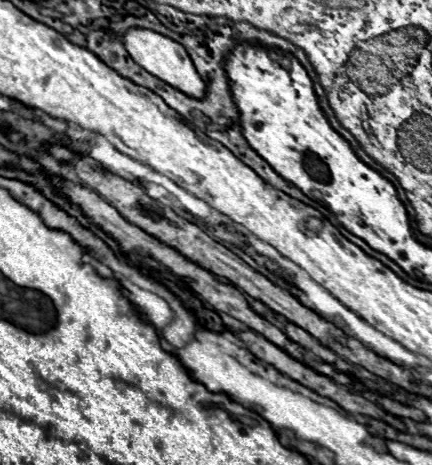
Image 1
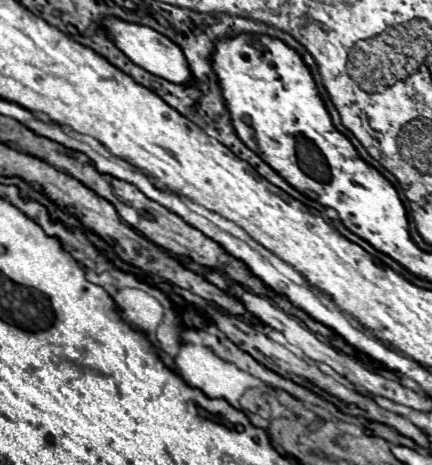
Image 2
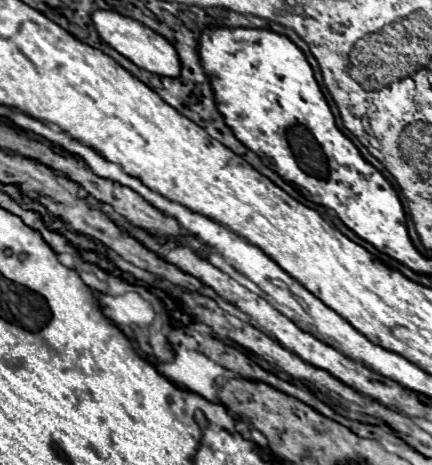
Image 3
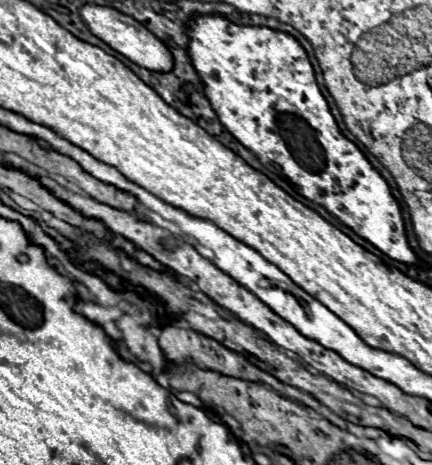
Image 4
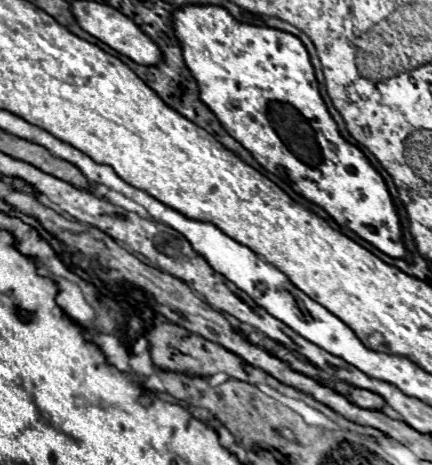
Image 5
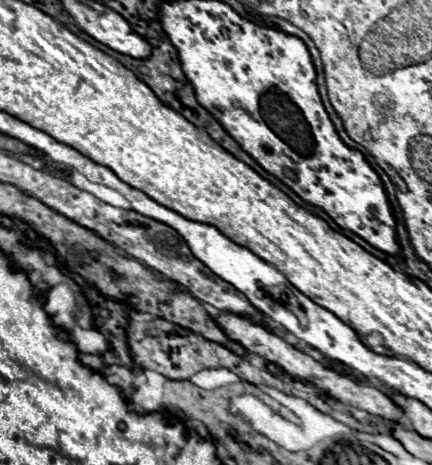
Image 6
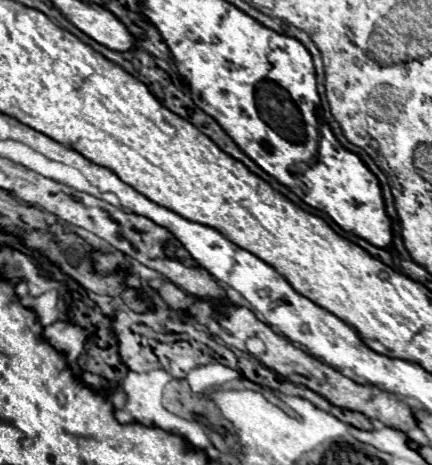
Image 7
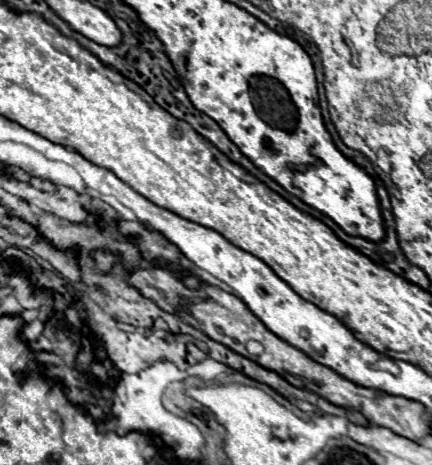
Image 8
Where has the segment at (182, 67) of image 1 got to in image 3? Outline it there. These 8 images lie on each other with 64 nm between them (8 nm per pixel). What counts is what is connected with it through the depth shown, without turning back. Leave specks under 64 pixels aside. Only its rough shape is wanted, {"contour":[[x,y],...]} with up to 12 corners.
{"contour":[[96,10],[106,44],[152,74],[180,76],[176,48],[148,26]]}

